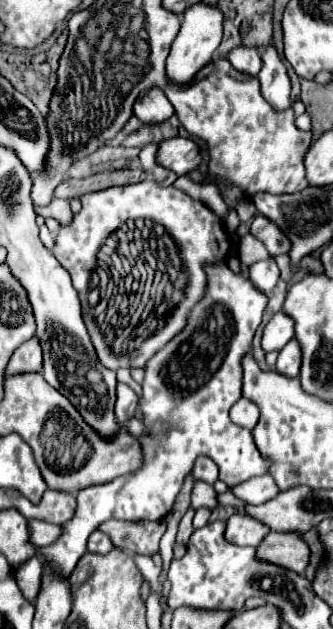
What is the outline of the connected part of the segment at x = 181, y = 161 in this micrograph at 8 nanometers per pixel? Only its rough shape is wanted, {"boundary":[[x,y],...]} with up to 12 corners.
{"boundary":[[191,138],[163,140],[157,162],[185,176],[201,166],[189,160]]}

